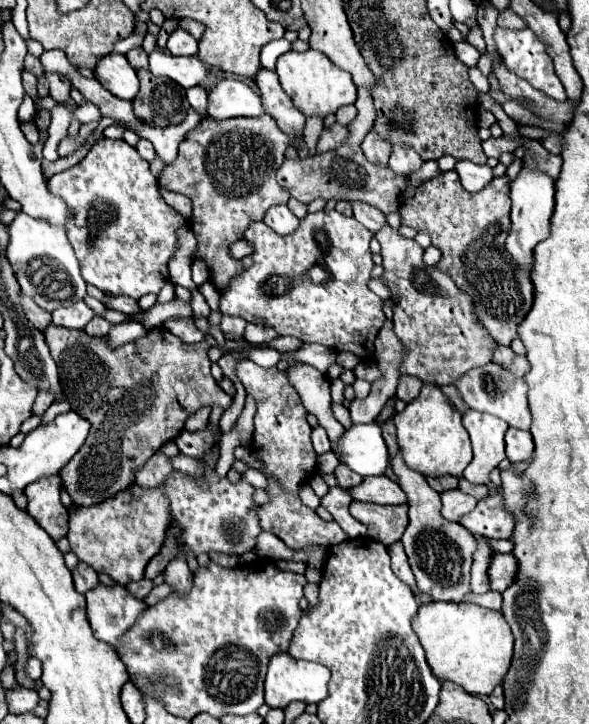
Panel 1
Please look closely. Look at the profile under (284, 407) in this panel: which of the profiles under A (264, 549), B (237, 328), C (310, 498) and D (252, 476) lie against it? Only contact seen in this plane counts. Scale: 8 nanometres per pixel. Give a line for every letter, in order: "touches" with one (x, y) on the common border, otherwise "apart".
A: touches (283, 541)
B: apart
C: touches (301, 500)
D: touches (266, 479)

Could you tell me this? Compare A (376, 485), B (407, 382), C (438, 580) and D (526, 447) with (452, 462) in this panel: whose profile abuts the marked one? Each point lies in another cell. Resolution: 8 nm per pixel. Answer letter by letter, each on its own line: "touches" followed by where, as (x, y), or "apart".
A: apart
B: touches (417, 395)
C: touches (411, 468)
D: apart

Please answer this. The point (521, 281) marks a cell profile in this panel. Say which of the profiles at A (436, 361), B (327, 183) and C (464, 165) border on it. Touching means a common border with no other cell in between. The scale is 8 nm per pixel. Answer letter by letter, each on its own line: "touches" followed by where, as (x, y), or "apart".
A: touches (472, 301)
B: touches (404, 196)
C: touches (468, 190)

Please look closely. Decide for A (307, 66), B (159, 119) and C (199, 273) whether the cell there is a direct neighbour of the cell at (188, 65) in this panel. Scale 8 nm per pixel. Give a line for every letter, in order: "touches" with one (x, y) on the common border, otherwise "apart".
A: apart
B: touches (167, 79)
C: apart

